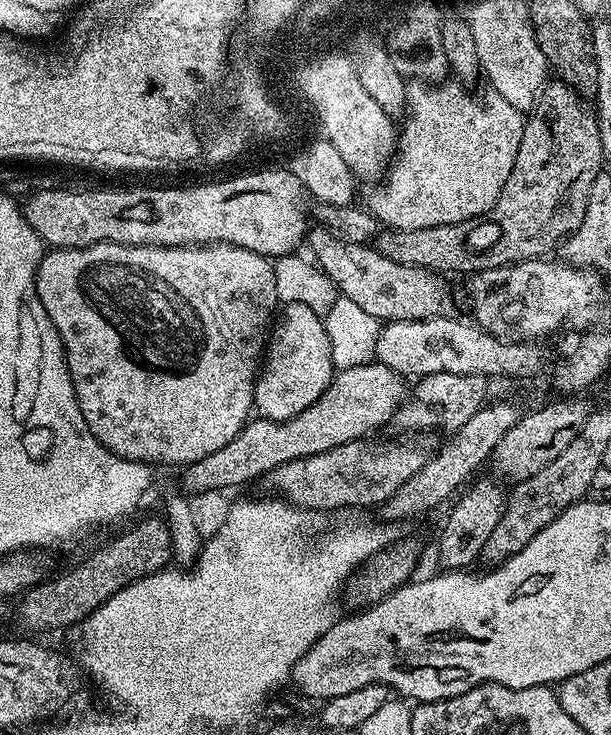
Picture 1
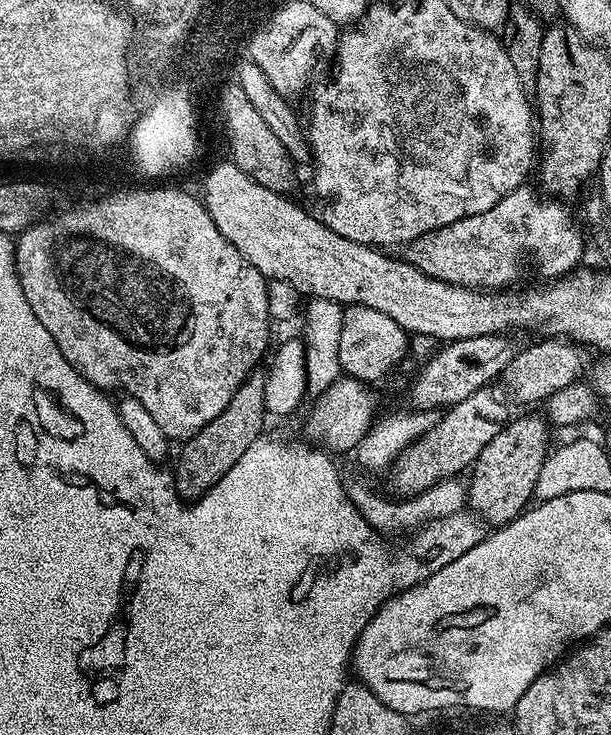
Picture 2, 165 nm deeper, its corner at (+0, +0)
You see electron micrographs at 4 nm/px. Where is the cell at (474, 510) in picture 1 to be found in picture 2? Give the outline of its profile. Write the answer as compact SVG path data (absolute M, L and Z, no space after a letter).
M543 415L541 417L520 416L517 420L511 420L509 419L501 427L498 434L494 434L494 438L490 438L490 442L486 442L486 446L482 446L482 454L478 454L478 458L470 469L472 481L467 481L466 484L467 507L488 526L508 524L515 516L519 516L529 507L528 499L533 499L534 493L537 491L539 470L543 466L545 456L550 451L550 445L548 445L550 424Z

